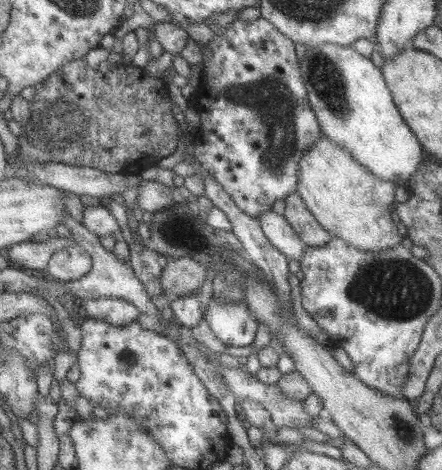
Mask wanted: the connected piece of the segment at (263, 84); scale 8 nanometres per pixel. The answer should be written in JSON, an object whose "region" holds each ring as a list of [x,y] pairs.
{"region":[[[259,16],[252,21],[234,17],[221,35],[215,34],[207,44],[199,45],[209,51],[209,57],[202,59],[202,73],[205,74],[203,87],[210,101],[209,107],[199,113],[201,125],[192,135],[190,151],[243,213],[256,218],[271,208],[283,216],[283,199],[297,189],[299,158],[321,136],[315,114],[307,102],[293,42]]]}

